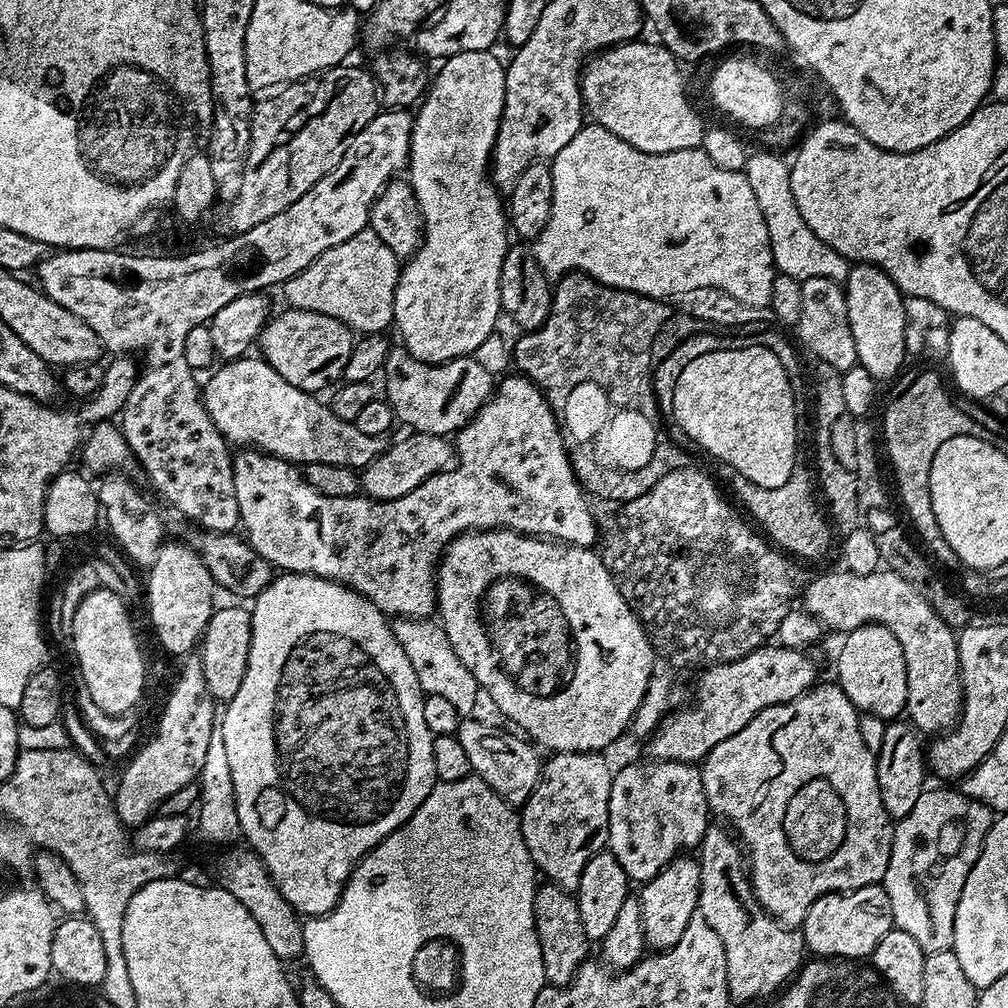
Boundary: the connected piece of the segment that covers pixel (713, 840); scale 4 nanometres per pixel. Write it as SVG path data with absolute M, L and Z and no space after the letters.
M716 826L709 827L700 842L698 912L706 918L706 922L710 922L710 927L718 933L726 950L729 997L733 1001L760 1000L763 996L779 993L795 977L805 959L803 956L806 956L804 934L800 930L785 928L765 912L752 889L741 845L725 832Z

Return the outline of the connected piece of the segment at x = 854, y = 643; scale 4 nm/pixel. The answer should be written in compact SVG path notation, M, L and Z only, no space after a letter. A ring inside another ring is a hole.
M863 624L843 637L844 645L840 648L840 689L848 695L850 702L861 713L870 716L896 718L899 712L905 711L908 702L908 679L906 678L906 658L898 638L883 624Z

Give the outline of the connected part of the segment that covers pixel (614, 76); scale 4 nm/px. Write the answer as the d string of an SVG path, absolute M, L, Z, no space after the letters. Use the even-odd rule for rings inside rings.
M640 43L617 44L599 58L587 61L582 72L582 91L591 119L630 146L650 154L700 148L706 124L688 101L681 65L663 44Z

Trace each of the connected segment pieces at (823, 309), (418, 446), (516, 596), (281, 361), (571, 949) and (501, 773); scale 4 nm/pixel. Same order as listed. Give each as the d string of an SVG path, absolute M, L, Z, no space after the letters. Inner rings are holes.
M810 278L800 285L802 290L802 318L798 325L800 331L799 343L809 348L816 355L815 359L822 363L829 363L830 366L841 373L848 372L857 367L856 347L854 346L854 330L850 326L850 314L846 306L846 292L837 281L830 278Z
M428 432L411 433L394 446L389 445L378 459L368 464L360 474L360 486L369 499L393 500L404 497L416 489L428 477L445 471L453 461L453 445L443 436L430 435Z
M477 530L475 532L465 532L456 537L455 541L448 545L439 565L438 565L438 616L441 616L442 627L444 632L449 638L453 646L453 650L456 651L457 655L460 656L462 663L469 665L472 669L473 675L476 676L476 680L479 687L493 700L494 703L500 707L500 712L504 716L509 716L514 723L517 724L515 727L519 729L521 733L527 734L537 745L545 744L546 747L552 748L553 753L557 752L594 752L599 753L600 748L608 748L620 735L625 731L629 731L630 725L635 717L636 711L640 709L641 702L644 701L644 696L647 695L650 685L653 683L654 677L652 677L652 652L654 656L654 645L644 627L640 623L640 617L634 611L627 596L624 596L620 592L619 586L616 585L616 579L612 576L611 572L608 571L608 565L599 555L595 556L595 551L586 548L577 548L575 546L569 546L561 544L559 542L545 542L540 538L533 538L525 536L519 532L511 530Z
M291 306L271 317L258 337L259 355L290 386L303 392L320 394L331 380L339 381L354 347L354 332L347 324L321 312Z
M544 882L536 889L534 900L536 937L540 943L540 957L544 979L549 985L564 988L576 977L576 971L589 959L590 941L586 926L582 926L579 899L573 893L551 882Z
M461 719L460 729L455 734L470 758L473 773L485 780L507 804L523 806L540 781L542 756L540 760L539 754L535 752L537 749L523 735L515 731L507 732L504 728L495 728L484 720L474 719Z

